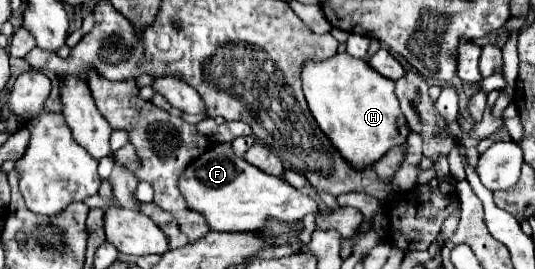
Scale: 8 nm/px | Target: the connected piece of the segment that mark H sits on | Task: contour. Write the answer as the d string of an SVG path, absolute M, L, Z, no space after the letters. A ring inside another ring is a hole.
M335 54L325 62L307 62L301 80L309 112L353 170L365 170L391 148L405 144L409 126L395 96L395 82L377 74L365 60Z

